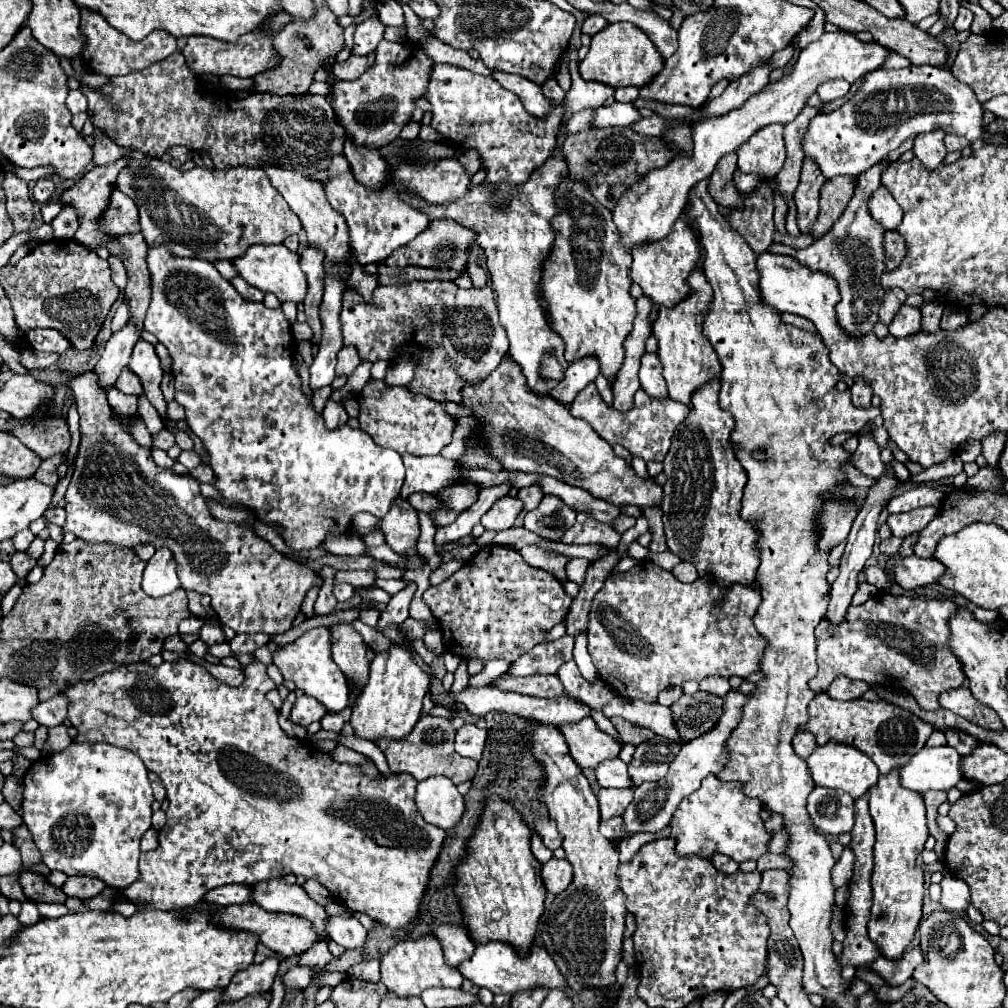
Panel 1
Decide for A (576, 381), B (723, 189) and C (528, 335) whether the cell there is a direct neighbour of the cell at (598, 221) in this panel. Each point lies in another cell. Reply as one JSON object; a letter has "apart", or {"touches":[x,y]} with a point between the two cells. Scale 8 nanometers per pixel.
{"A":{"touches":[594,357]},"B":"apart","C":{"touches":[553,232]}}

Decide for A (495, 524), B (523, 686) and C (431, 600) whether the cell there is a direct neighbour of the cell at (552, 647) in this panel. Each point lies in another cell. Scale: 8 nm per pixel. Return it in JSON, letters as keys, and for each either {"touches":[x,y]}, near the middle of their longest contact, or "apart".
{"A":"apart","B":{"touches":[529,674]},"C":{"touches":[526,652]}}

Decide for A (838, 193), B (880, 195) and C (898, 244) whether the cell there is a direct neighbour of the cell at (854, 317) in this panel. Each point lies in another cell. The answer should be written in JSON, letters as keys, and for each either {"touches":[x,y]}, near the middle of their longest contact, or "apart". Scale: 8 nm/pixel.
{"A":{"touches":[839,215]},"B":{"touches":[869,210]},"C":{"touches":[883,253]}}

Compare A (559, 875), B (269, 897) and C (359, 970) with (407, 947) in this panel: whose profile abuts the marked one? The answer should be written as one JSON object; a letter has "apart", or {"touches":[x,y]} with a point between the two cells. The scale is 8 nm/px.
{"A":"apart","B":"apart","C":{"touches":[379,968]}}

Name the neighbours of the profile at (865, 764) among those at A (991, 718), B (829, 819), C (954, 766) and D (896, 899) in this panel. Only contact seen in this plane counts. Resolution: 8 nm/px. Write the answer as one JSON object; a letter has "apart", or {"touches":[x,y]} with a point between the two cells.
{"A":"apart","B":{"touches":[837,790]},"C":"apart","D":{"touches":[875,785]}}

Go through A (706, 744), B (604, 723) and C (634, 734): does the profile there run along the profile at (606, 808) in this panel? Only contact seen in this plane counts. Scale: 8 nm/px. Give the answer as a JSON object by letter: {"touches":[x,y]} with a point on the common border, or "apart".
{"A":{"touches":[629,803]},"B":"apart","C":"apart"}

